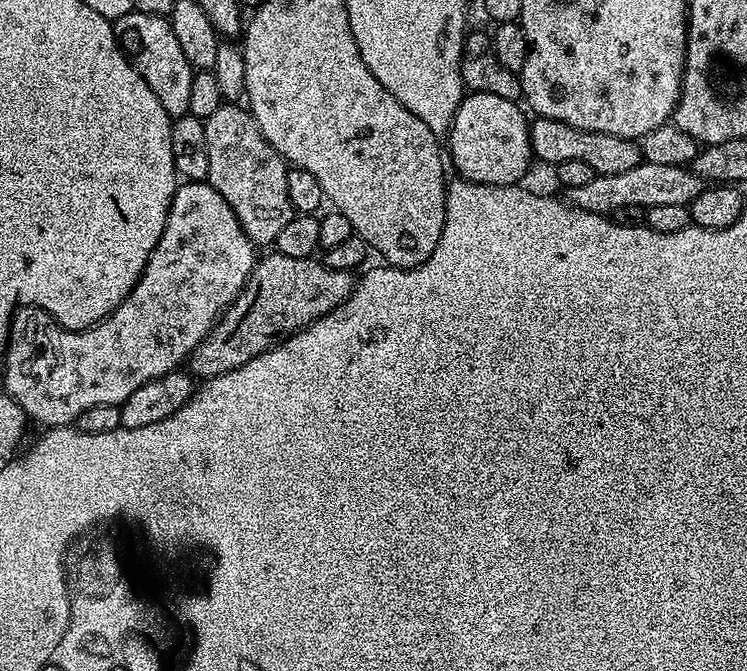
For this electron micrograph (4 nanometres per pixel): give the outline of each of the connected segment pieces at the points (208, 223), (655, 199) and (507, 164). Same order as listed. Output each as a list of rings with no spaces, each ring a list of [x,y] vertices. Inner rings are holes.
[[[203,180],[181,183],[170,202],[158,246],[154,246],[128,297],[105,320],[92,328],[70,332],[55,322],[40,325],[36,321],[37,309],[31,306],[17,307],[12,314],[12,327],[8,330],[8,347],[2,352],[2,387],[22,408],[29,421],[37,420],[48,428],[71,425],[78,414],[90,410],[90,406],[123,404],[138,386],[146,386],[146,382],[154,378],[177,371],[187,361],[188,355],[212,331],[225,308],[236,301],[236,295],[244,289],[257,259],[257,245],[244,233],[238,218],[234,218],[226,198]]]
[[[641,162],[638,166],[634,166],[634,170],[625,170],[623,174],[596,175],[583,186],[567,189],[566,200],[574,208],[608,216],[622,206],[638,206],[645,210],[654,206],[688,206],[694,202],[694,198],[698,198],[698,194],[702,194],[705,186],[706,181],[697,172],[693,172],[691,167],[682,164],[654,166]]]
[[[473,92],[465,95],[446,133],[446,152],[451,167],[452,164],[456,167],[457,177],[476,184],[501,186],[516,186],[523,181],[520,179],[527,174],[528,163],[533,163],[534,157],[528,133],[530,120],[524,117],[525,109],[520,106],[515,100],[498,98],[498,94]]]

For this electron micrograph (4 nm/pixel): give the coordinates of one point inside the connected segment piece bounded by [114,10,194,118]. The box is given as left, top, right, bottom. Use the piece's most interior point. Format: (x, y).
(147, 40)

